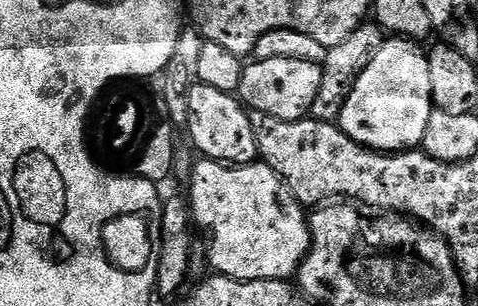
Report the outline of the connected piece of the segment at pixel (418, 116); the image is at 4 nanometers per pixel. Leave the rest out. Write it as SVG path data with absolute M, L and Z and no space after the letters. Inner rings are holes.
M389 38L353 83L339 127L355 143L374 152L403 152L420 145L427 130L427 118L431 118L434 110L426 49L415 40Z

